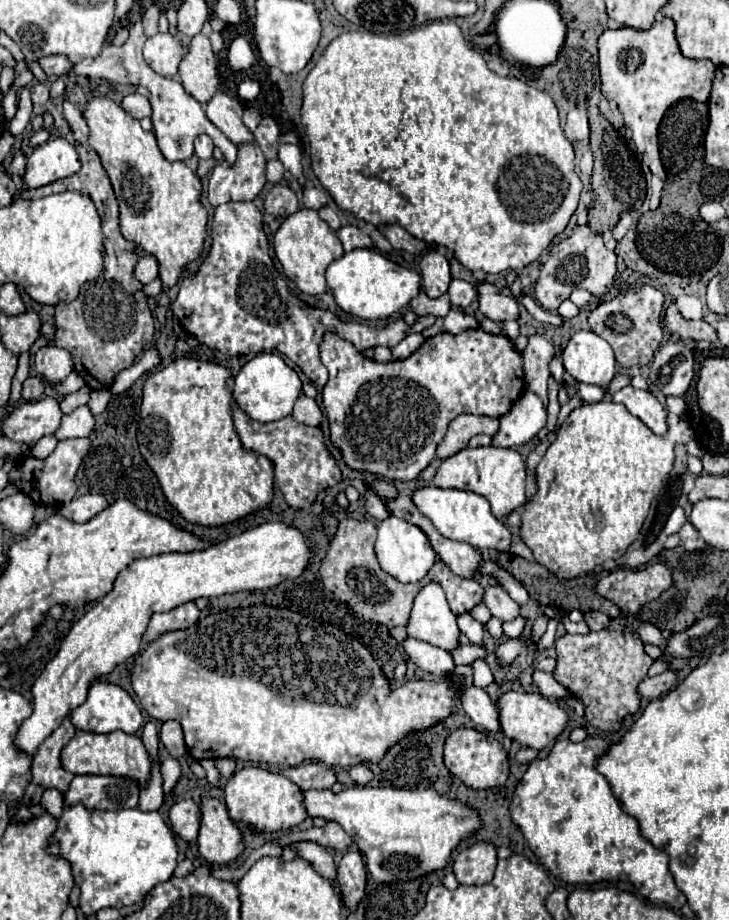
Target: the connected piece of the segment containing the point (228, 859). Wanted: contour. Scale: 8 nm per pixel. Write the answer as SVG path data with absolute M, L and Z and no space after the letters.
M215 798L201 802L199 852L209 864L231 864L245 852L241 830L233 824L225 804Z

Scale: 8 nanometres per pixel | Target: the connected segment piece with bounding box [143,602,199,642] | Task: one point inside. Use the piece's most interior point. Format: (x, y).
(186, 615)

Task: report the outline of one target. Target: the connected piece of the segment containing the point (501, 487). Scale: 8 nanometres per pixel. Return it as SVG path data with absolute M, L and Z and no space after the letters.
M485 446L485 448L463 448L455 456L447 458L441 462L437 476L433 480L435 486L439 488L459 488L459 490L471 490L475 494L481 494L489 500L491 512L497 520L505 522L505 518L523 506L527 502L525 494L525 462L519 456L517 450L513 448L495 448L495 446Z

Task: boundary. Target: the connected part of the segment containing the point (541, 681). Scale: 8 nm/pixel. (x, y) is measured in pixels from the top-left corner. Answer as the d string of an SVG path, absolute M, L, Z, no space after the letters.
M535 670L533 674L533 682L535 686L539 688L539 692L549 698L549 700L557 700L557 698L569 698L569 692L565 686L561 686L551 674L545 674L545 672L539 672Z

